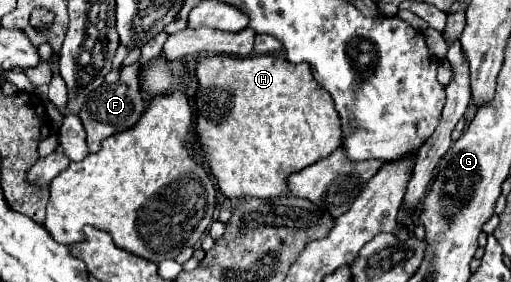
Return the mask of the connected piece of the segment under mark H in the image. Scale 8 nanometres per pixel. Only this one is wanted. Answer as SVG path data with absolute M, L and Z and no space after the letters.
M213 55L197 65L199 91L197 103L197 135L201 139L203 163L217 179L221 193L229 199L239 197L283 197L289 195L289 177L327 157L341 147L343 131L341 117L335 109L333 97L319 87L307 63L295 65L279 55L251 55L231 57Z

